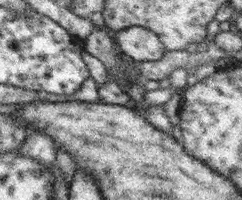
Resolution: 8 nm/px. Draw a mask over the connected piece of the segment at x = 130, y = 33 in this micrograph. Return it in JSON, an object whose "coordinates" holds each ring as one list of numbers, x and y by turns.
{"coordinates":[[141,26,124,28,113,36,121,54,138,63,160,60,166,51,157,34]]}

